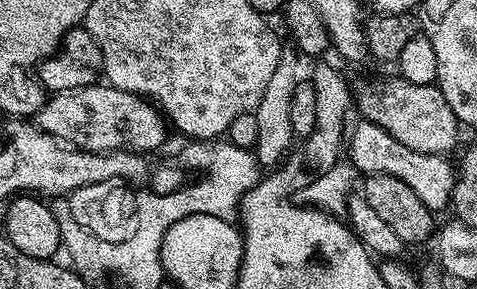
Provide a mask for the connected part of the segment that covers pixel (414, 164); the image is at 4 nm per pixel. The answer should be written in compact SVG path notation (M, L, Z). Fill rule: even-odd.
M362 119L348 137L349 158L352 160L359 174L386 174L403 180L429 207L435 205L449 206L450 196L454 190L456 165L449 156L440 153L417 153L412 147L404 147L384 127ZM451 160L451 161L450 161Z

